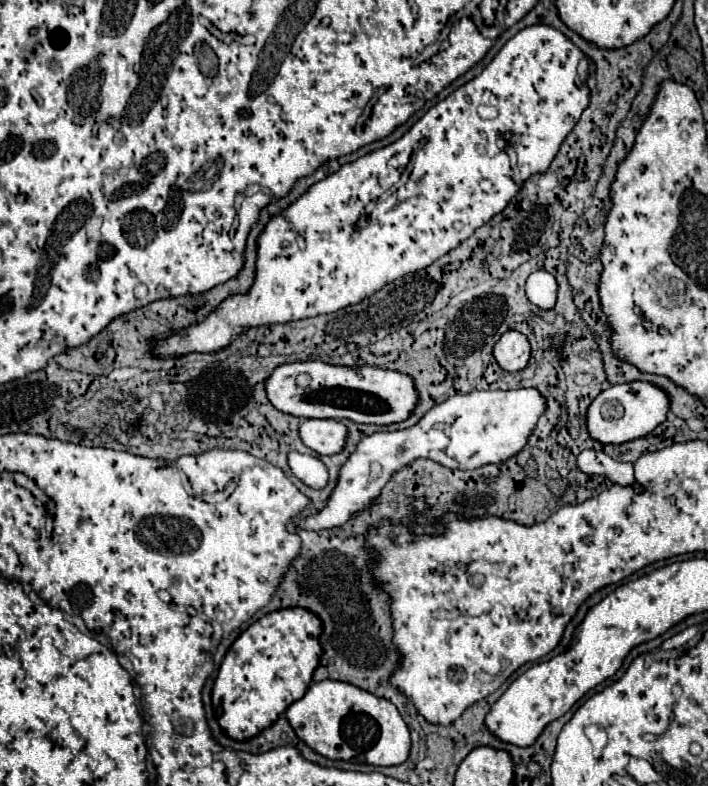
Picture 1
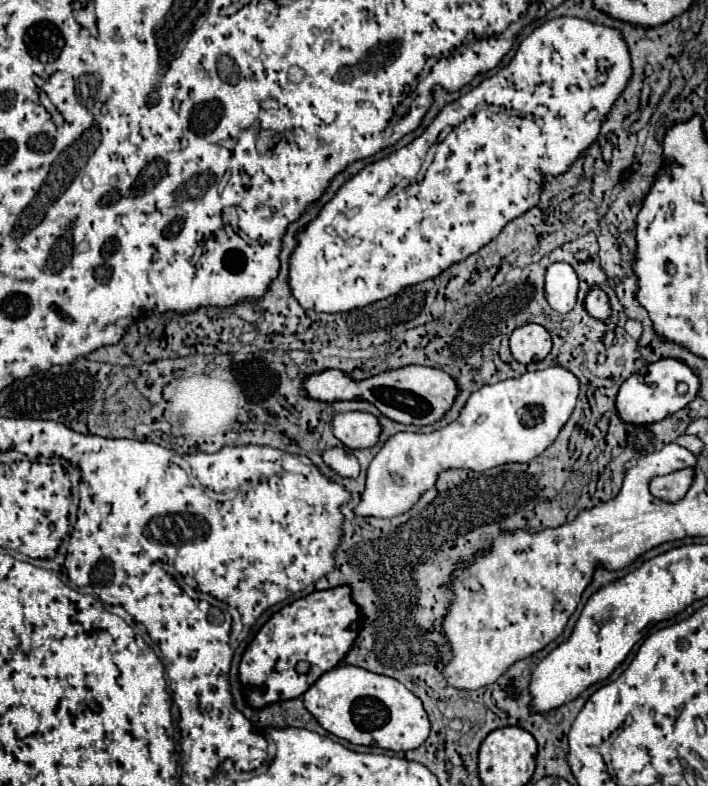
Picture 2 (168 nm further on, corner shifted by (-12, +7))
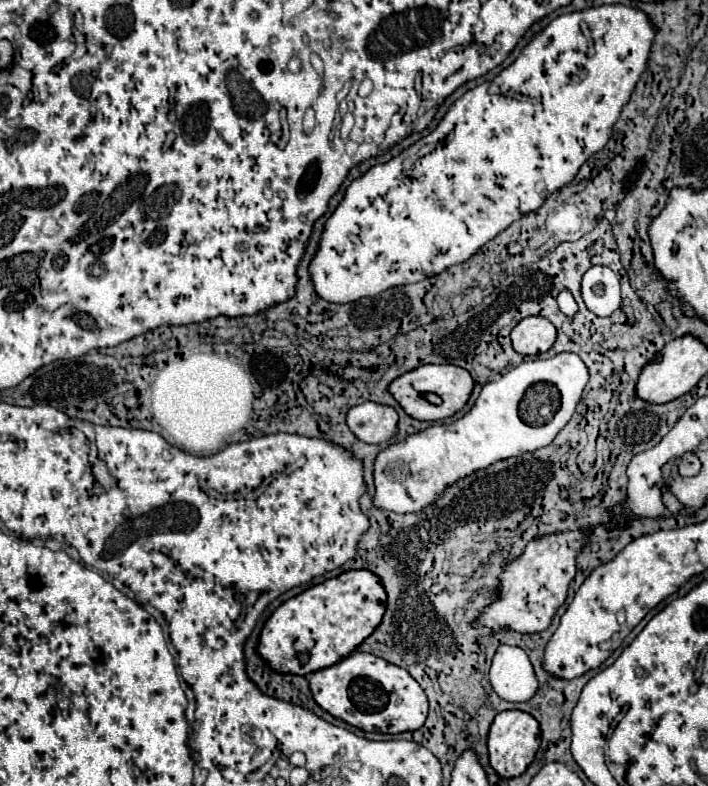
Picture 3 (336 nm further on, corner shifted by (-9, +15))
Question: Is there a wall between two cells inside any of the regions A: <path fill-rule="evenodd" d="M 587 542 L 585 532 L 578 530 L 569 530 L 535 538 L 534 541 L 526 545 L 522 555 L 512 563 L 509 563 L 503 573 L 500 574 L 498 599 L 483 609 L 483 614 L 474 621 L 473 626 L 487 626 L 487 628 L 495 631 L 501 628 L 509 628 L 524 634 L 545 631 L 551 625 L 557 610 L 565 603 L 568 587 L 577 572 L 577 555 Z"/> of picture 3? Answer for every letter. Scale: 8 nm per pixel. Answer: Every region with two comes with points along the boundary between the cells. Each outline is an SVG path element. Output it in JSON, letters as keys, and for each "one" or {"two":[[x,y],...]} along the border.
{"A":"one"}

